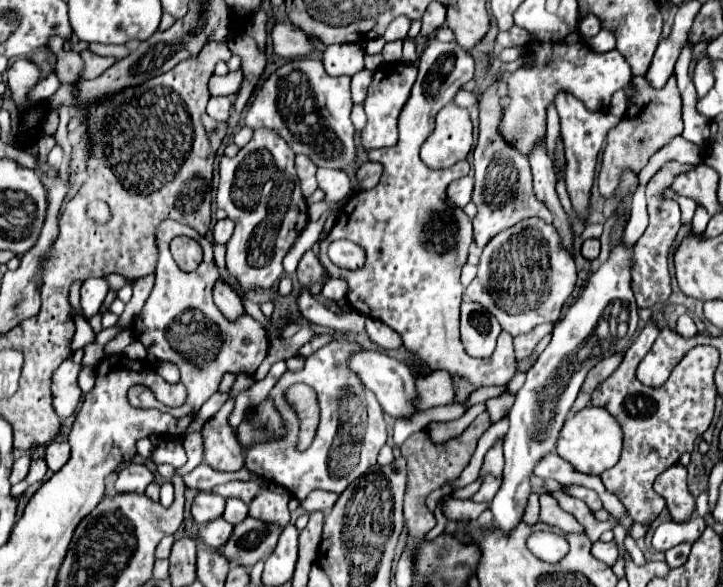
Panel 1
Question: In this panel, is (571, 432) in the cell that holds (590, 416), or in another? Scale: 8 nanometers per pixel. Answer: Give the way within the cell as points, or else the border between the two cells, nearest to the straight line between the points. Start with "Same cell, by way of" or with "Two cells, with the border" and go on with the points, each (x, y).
Same cell, by way of (578, 422)

